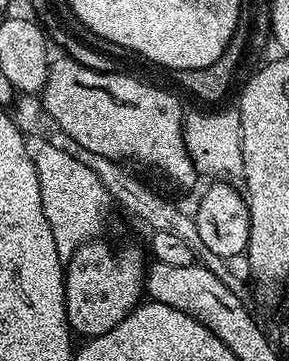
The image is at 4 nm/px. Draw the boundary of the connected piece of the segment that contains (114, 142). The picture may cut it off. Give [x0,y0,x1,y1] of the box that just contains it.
[42,58,198,186]

